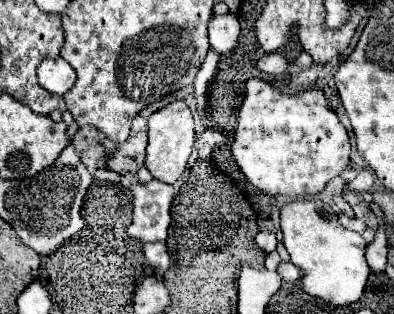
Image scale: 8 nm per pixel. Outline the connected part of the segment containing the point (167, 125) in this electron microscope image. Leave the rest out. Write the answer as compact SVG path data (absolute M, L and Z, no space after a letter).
M176 100L168 104L166 108L154 112L148 118L148 148L146 148L146 162L144 166L150 170L150 174L166 184L174 184L190 158L194 144L194 118L188 106L182 100Z

